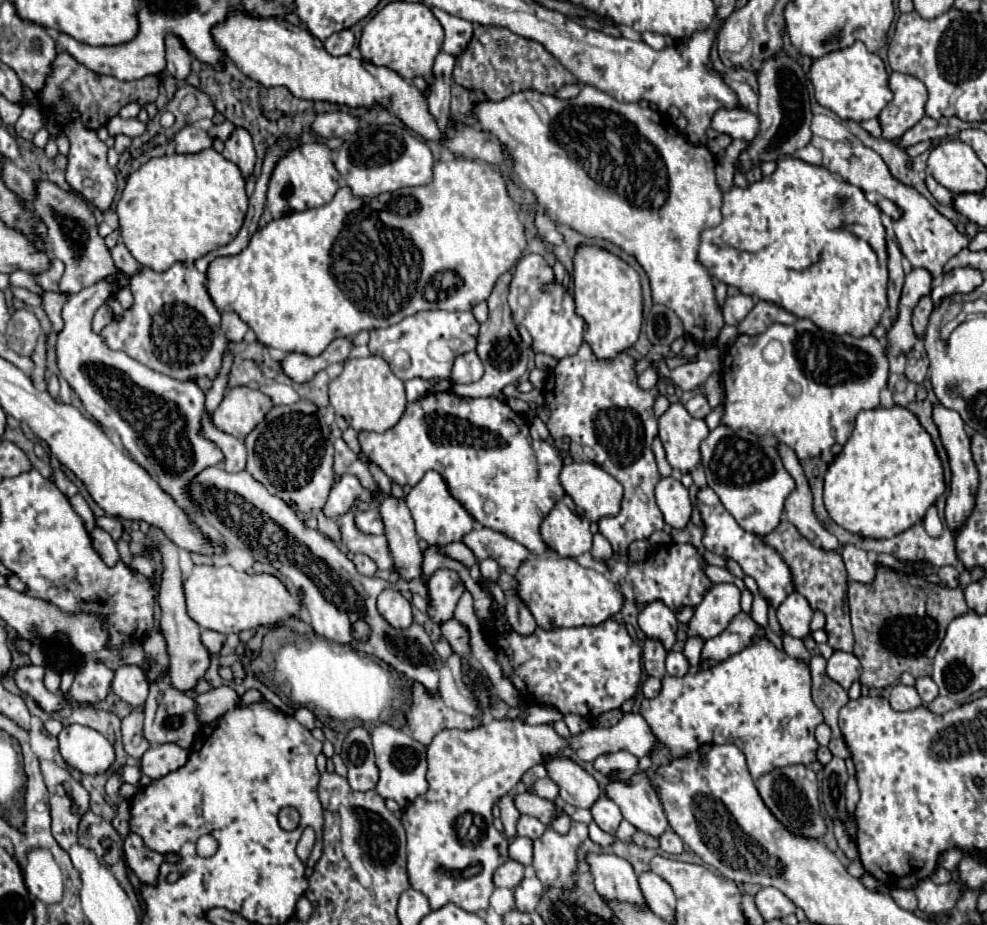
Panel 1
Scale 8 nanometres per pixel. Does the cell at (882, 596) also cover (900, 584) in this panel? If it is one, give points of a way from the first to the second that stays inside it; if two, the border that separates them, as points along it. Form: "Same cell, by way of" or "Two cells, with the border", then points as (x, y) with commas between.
Same cell, by way of (894, 594)

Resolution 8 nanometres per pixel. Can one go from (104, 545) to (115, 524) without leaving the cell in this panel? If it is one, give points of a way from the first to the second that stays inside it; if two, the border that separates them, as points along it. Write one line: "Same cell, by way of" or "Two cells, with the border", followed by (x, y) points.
Two cells, with the border (96, 526), (101, 527), (101, 529), (104, 529), (107, 533), (109, 533), (109, 535), (111, 535), (111, 537), (116, 542)

